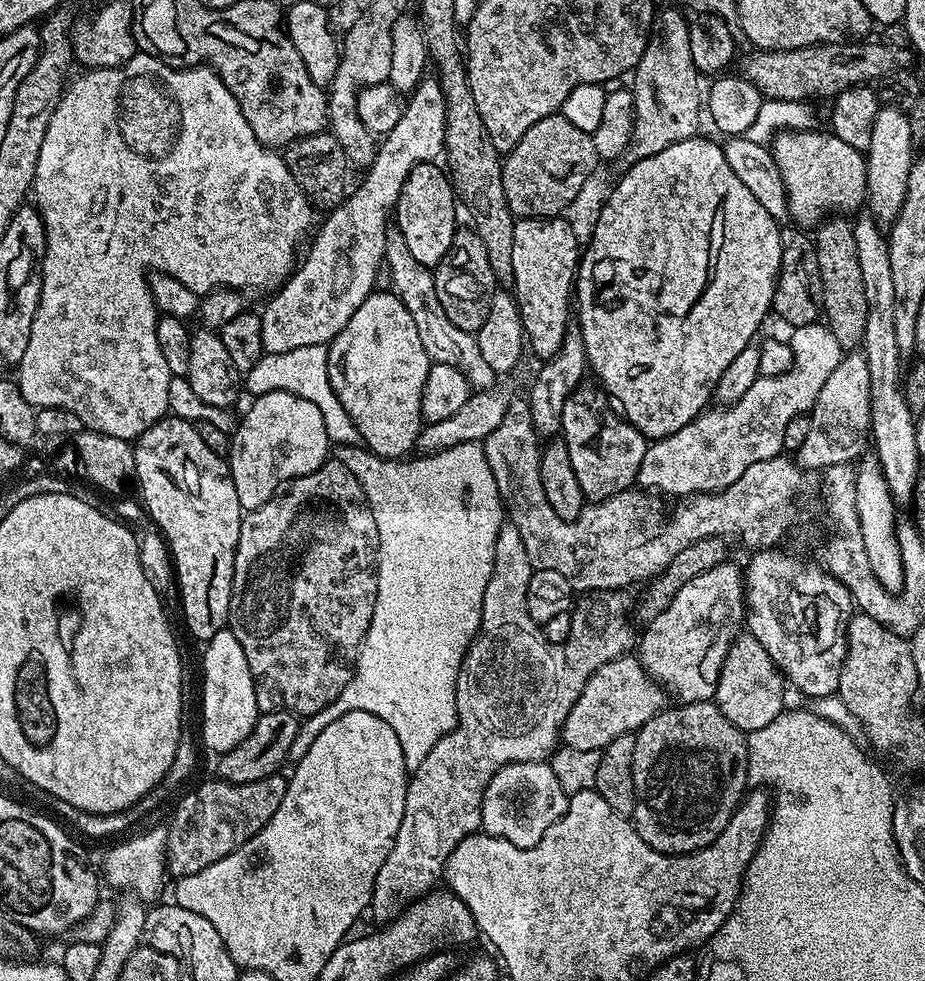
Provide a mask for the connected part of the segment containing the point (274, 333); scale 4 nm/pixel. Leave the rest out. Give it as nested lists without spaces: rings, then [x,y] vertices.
[[[425,78],[421,80],[413,92],[407,97],[402,118],[394,122],[394,130],[383,133],[379,141],[376,156],[363,173],[364,181],[356,189],[349,191],[343,202],[327,213],[324,225],[315,229],[311,237],[312,249],[308,257],[299,261],[298,267],[275,289],[276,297],[259,313],[262,322],[262,346],[270,355],[285,354],[300,346],[318,346],[331,344],[333,338],[354,318],[354,310],[366,302],[366,298],[377,287],[376,275],[381,275],[386,250],[386,234],[390,227],[390,217],[396,211],[398,194],[402,194],[402,186],[414,170],[416,164],[430,164],[444,151],[446,138],[446,98],[442,94],[439,79]]]

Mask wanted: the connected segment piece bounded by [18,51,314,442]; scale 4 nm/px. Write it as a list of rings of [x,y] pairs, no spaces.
[[[137,51],[135,56],[116,68],[96,66],[91,70],[93,72],[88,72],[77,80],[75,77],[65,87],[64,94],[50,118],[50,126],[46,126],[42,150],[38,150],[38,166],[34,170],[31,195],[36,196],[34,204],[44,220],[46,246],[42,262],[40,305],[34,314],[34,326],[30,326],[30,342],[26,346],[26,354],[22,354],[18,365],[18,383],[22,398],[26,398],[26,402],[30,402],[33,408],[58,406],[62,410],[74,410],[74,414],[82,418],[87,431],[110,434],[114,438],[132,442],[150,426],[164,419],[168,412],[170,378],[173,376],[166,366],[166,358],[162,358],[162,346],[156,337],[158,309],[156,299],[152,296],[150,270],[171,269],[172,260],[196,260],[201,274],[216,276],[215,283],[222,288],[245,290],[244,288],[264,288],[272,283],[275,285],[293,271],[298,260],[296,247],[313,227],[314,208],[307,194],[300,188],[289,161],[279,151],[258,142],[254,130],[250,130],[250,122],[246,122],[246,114],[242,114],[242,106],[238,106],[234,94],[230,94],[222,78],[211,68],[173,68],[151,52]]]

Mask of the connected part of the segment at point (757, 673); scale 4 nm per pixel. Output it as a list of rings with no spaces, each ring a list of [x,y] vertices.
[[[740,634],[732,641],[724,659],[714,702],[720,707],[722,714],[726,714],[730,722],[734,722],[734,726],[749,734],[769,726],[785,710],[784,688],[786,689],[785,677],[770,654],[762,650],[762,642],[758,642],[758,638],[753,636]]]

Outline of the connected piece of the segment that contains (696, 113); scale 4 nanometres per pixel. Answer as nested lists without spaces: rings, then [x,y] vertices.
[[[676,6],[655,17],[646,50],[630,76],[633,80],[630,91],[634,98],[636,121],[628,148],[623,154],[625,161],[635,162],[650,158],[666,150],[666,146],[674,146],[674,142],[688,140],[701,131],[701,77],[694,66],[694,58],[690,58],[689,23],[689,17]]]

